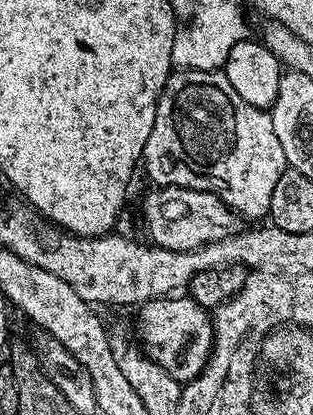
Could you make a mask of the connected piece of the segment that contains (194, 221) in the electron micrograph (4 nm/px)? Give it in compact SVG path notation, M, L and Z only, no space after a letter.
M162 187L154 192L158 193L152 194L146 201L146 225L150 228L149 240L157 248L188 253L217 241L227 241L241 230L238 228L241 227L243 218L224 204L215 193L169 187Z

